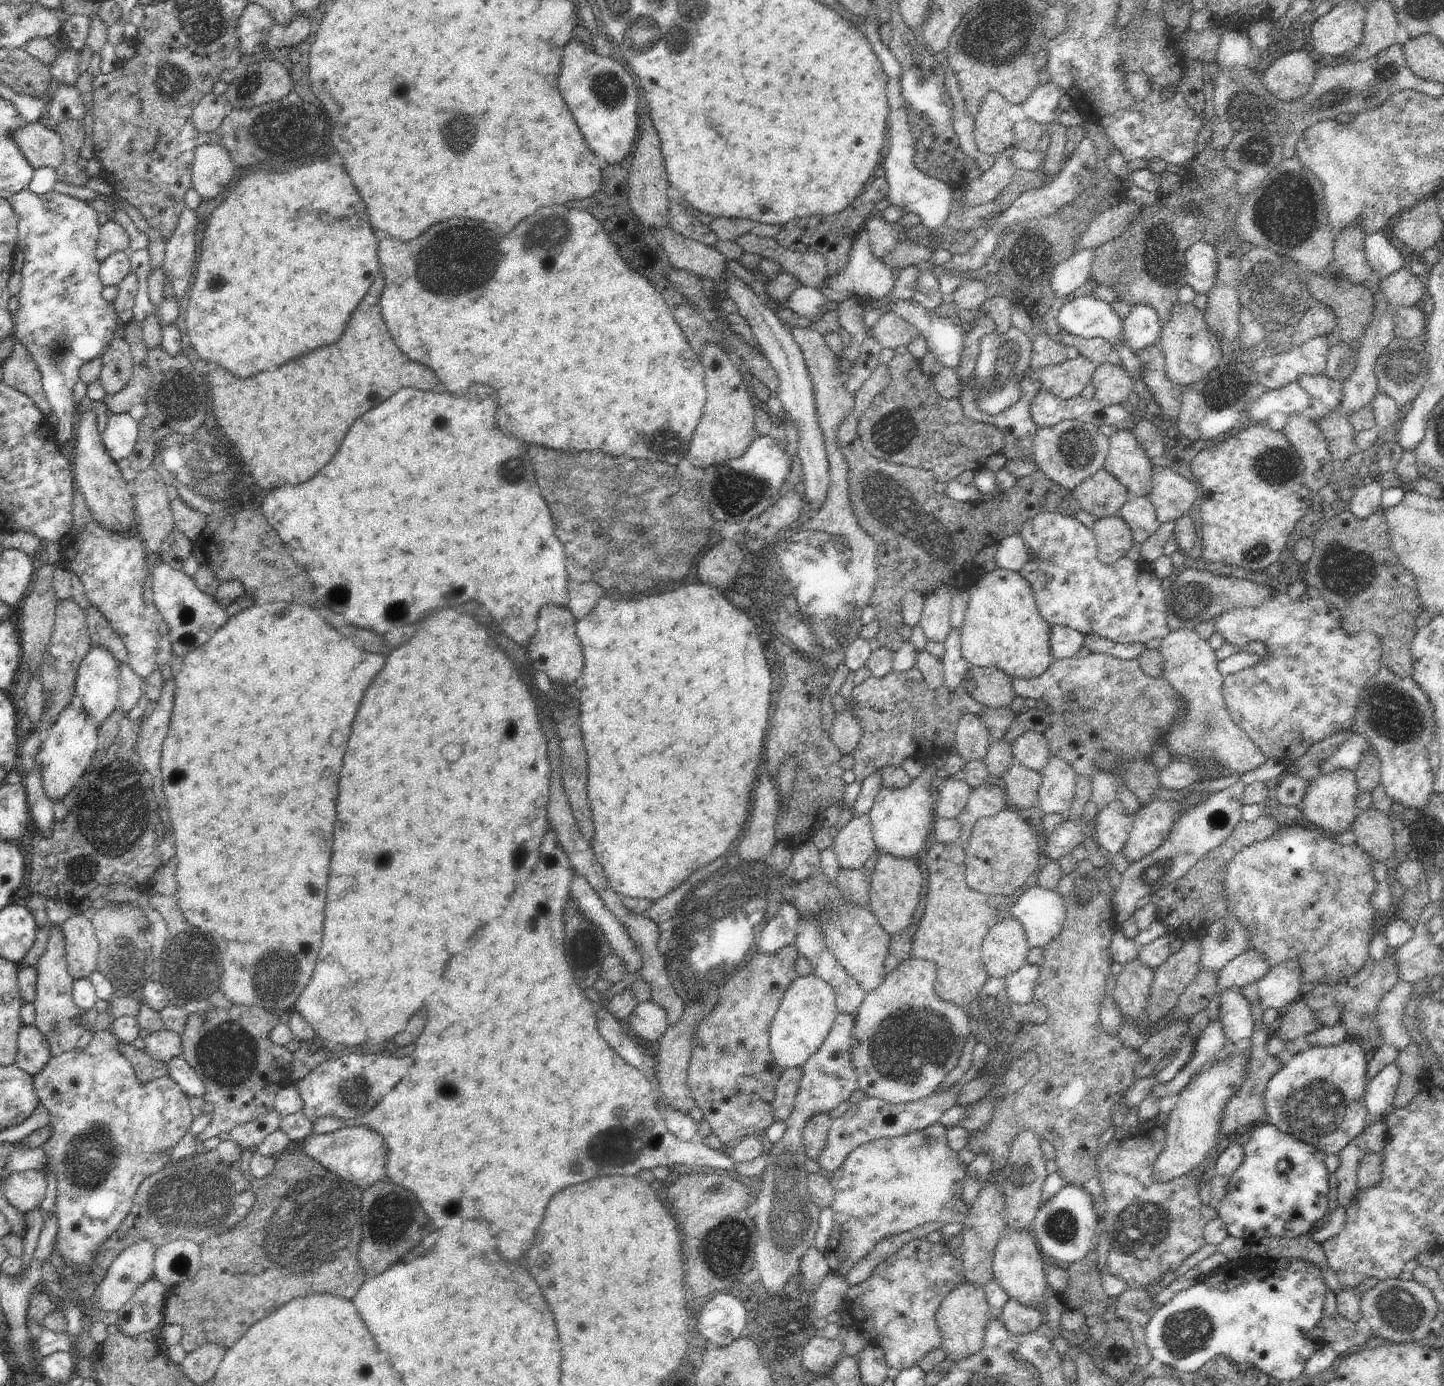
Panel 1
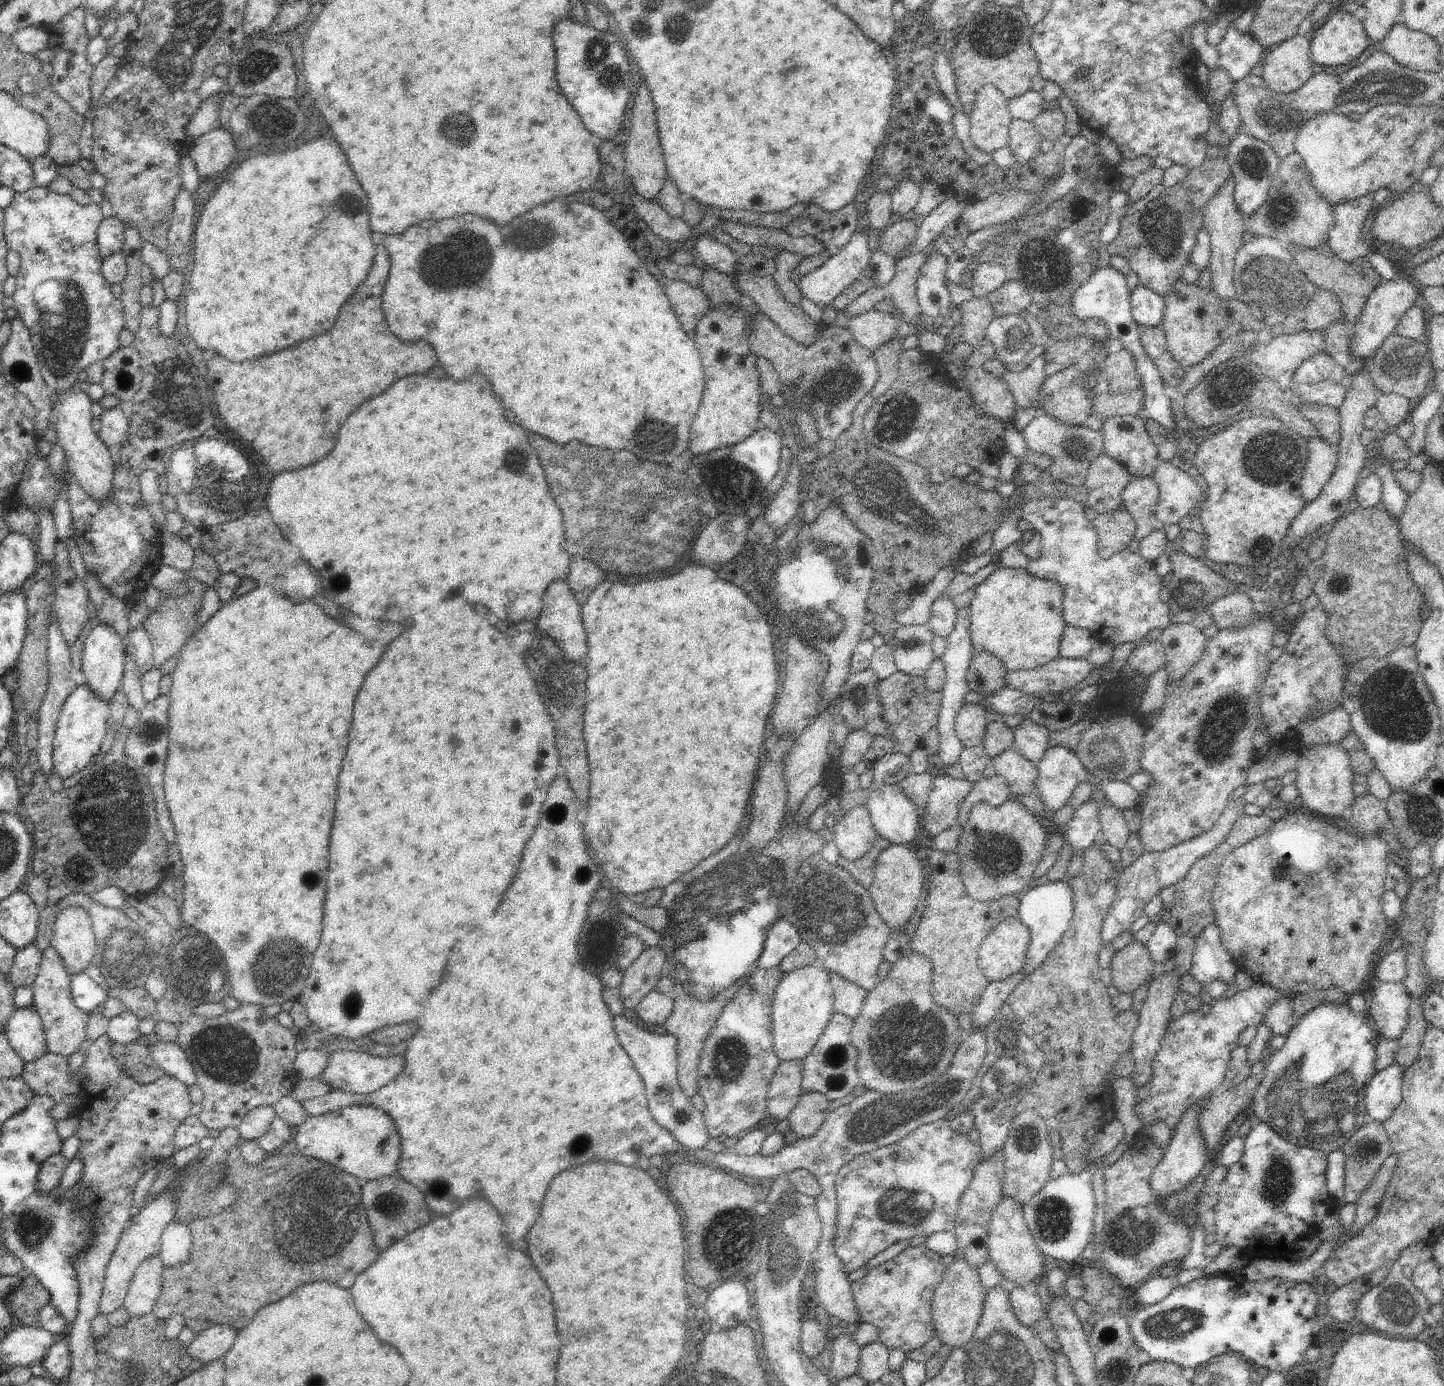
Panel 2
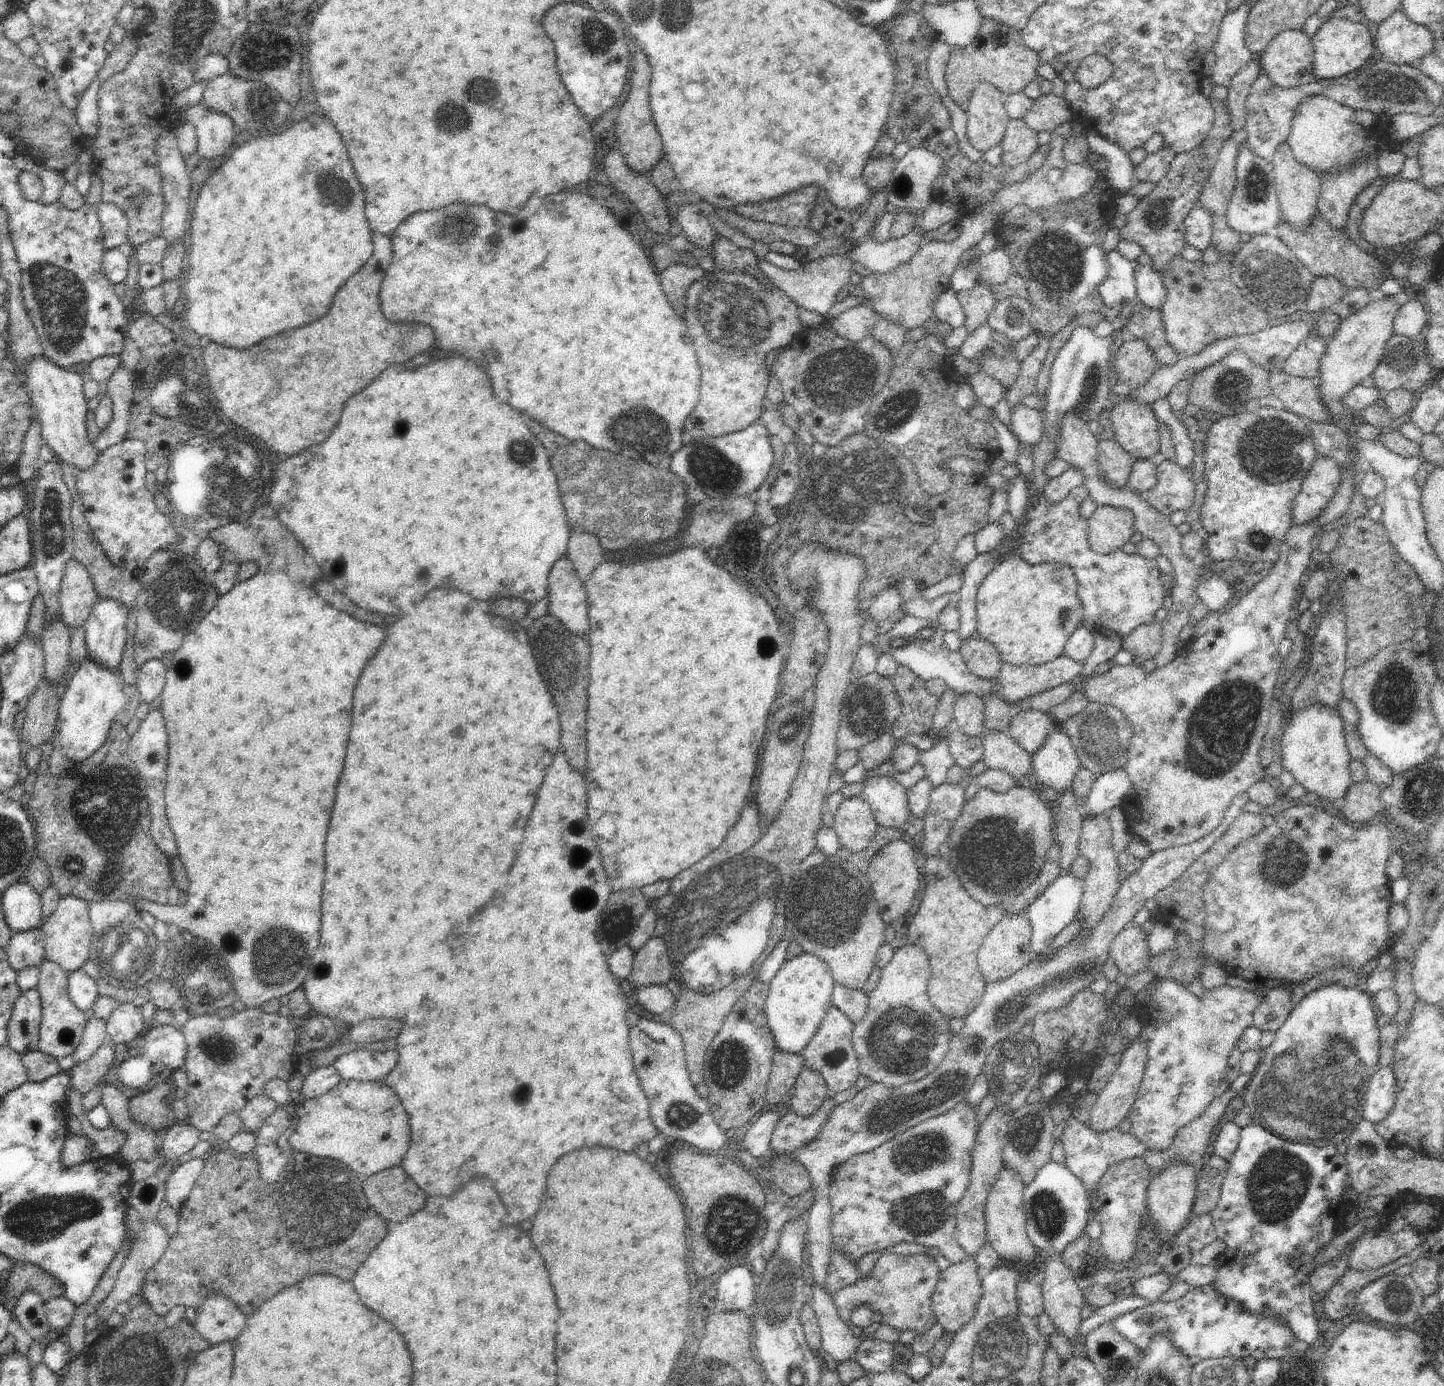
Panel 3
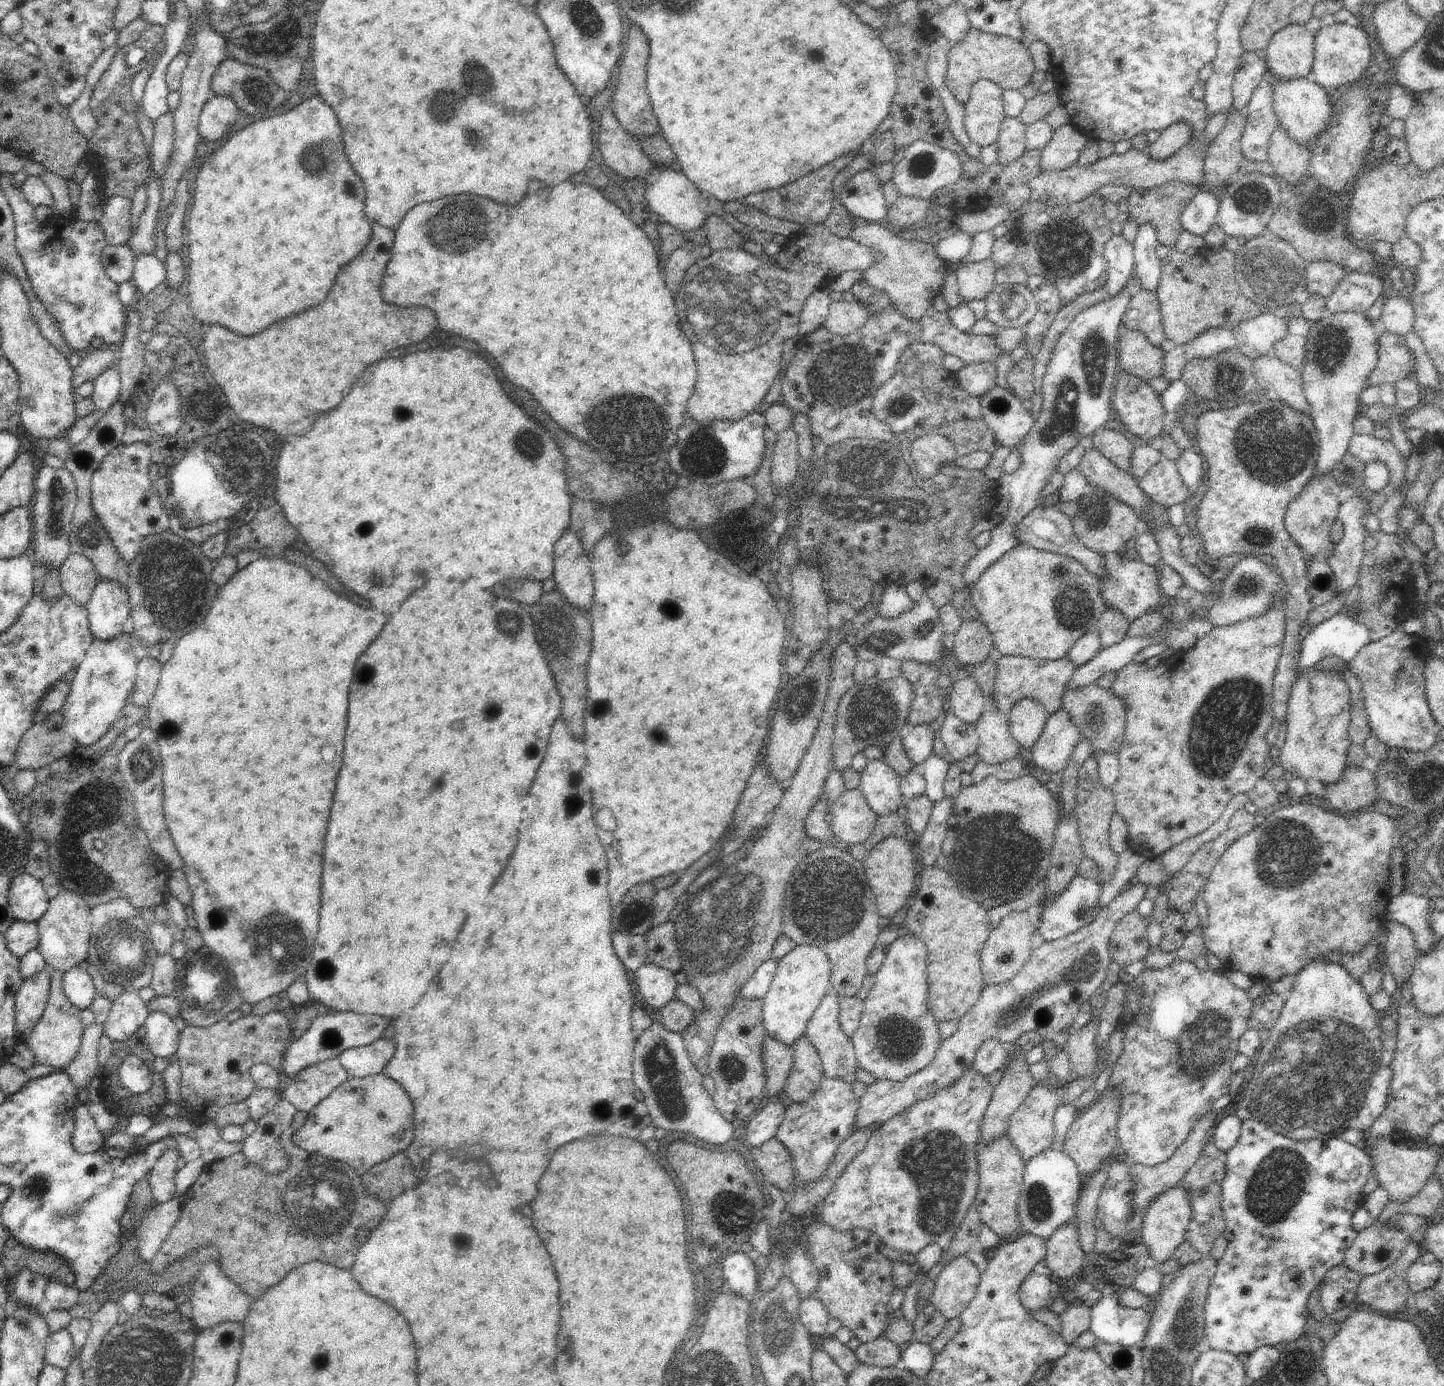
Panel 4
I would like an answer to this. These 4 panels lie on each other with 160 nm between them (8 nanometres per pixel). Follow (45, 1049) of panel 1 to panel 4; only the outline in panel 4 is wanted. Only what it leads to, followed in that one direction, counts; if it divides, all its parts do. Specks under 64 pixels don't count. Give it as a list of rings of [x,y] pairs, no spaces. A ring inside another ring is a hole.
[[[46,967],[41,973],[27,978],[15,996],[15,1019],[18,1043],[27,1044],[47,1005],[50,990],[50,973]]]

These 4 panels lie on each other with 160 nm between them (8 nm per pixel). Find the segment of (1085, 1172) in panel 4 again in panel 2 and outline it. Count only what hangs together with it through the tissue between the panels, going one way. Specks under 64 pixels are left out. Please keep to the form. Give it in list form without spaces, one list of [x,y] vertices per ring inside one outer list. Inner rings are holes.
[[[1159,969],[1156,976],[1149,984],[1146,998],[1144,999],[1139,1011],[1139,1021],[1133,1034],[1133,1045],[1131,1048],[1132,1062],[1135,1064],[1132,1079],[1139,1087],[1146,1084],[1151,1079],[1151,1062],[1158,1054],[1161,1047],[1163,1036],[1165,1035],[1167,1025],[1170,1020],[1170,1006],[1174,996],[1178,994],[1181,988],[1181,976],[1176,973],[1176,969],[1171,972]]]

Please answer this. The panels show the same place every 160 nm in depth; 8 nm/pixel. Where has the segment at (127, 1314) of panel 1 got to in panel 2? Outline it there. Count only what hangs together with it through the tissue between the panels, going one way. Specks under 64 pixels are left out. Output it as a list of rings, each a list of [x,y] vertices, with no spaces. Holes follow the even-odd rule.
[[[159,1254],[150,1257],[136,1270],[128,1294],[122,1305],[132,1315],[144,1315],[153,1312],[153,1308],[161,1295],[163,1262]]]

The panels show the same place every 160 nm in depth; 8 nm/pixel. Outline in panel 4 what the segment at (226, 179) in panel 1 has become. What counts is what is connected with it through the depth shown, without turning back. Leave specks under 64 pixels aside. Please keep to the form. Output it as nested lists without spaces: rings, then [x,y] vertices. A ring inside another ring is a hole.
[[[214,95],[205,103],[197,124],[198,132],[204,142],[224,140],[232,134],[231,128],[236,124],[239,110],[228,96]]]

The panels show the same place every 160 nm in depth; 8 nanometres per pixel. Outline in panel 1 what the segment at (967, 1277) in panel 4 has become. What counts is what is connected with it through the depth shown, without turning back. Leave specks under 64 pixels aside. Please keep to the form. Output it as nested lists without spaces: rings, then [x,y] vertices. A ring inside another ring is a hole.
[[[966,1282],[948,1294],[936,1313],[942,1337],[941,1347],[946,1356],[957,1363],[976,1354],[984,1346],[984,1333],[993,1314],[985,1297],[985,1287]]]

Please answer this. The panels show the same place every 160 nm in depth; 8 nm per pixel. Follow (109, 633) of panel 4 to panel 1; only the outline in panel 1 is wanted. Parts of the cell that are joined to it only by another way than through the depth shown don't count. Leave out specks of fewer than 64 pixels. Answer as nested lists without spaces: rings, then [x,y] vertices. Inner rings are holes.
[[[91,647],[77,670],[74,701],[88,715],[89,722],[100,728],[101,724],[118,708],[120,664],[111,651]]]

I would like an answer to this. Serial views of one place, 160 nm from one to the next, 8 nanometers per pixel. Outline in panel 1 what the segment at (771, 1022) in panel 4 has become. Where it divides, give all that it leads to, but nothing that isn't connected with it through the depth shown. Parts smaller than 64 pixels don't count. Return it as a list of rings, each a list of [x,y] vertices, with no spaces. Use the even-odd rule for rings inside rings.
[[[814,974],[797,977],[784,993],[769,1030],[774,1060],[784,1070],[802,1067],[826,1040],[837,1014],[833,988],[825,980]]]

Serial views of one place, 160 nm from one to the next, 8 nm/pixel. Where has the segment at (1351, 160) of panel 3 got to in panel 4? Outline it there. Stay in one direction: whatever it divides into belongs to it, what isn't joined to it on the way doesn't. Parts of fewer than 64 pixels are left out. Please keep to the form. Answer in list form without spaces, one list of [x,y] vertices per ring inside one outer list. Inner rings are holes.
[[[1271,72],[1267,73],[1271,78],[1274,90],[1274,110],[1279,118],[1280,124],[1287,130],[1288,136],[1293,141],[1306,146],[1306,148],[1314,148],[1314,139],[1328,130],[1329,125],[1335,116],[1335,108],[1328,101],[1328,93],[1330,89],[1324,88],[1322,85],[1316,84],[1309,78],[1301,78],[1291,81],[1280,81],[1276,79]]]

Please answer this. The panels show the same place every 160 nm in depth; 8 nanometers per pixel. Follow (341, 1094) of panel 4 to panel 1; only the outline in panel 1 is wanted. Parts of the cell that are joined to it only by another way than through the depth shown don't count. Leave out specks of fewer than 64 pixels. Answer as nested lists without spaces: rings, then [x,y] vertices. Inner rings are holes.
[[[369,1126],[345,1127],[323,1135],[312,1132],[305,1138],[302,1151],[319,1162],[326,1170],[362,1190],[385,1179],[384,1165],[387,1160],[387,1147],[383,1136],[374,1132]]]

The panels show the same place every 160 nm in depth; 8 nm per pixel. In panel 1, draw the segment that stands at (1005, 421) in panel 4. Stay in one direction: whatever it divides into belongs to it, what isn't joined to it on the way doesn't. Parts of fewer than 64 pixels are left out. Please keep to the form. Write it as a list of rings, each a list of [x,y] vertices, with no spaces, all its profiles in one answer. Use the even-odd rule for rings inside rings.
[[[1076,419],[1065,420],[1050,428],[1040,428],[1034,441],[1034,462],[1050,480],[1059,484],[1065,494],[1103,468],[1108,453],[1109,438],[1092,423],[1082,423]]]

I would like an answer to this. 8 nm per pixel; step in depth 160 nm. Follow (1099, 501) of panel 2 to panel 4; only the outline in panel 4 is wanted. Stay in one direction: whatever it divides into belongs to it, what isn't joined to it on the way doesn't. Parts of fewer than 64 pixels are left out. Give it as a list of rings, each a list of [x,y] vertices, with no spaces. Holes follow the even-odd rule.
[[[1103,427],[1094,432],[1093,448],[1098,449],[1110,462],[1123,471],[1128,471],[1136,447],[1120,428],[1106,430]]]

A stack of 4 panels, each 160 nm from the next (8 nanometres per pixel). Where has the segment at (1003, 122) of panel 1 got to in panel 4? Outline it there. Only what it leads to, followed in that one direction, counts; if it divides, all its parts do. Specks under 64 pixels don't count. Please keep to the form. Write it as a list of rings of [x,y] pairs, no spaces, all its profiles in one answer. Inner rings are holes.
[[[986,79],[976,82],[965,104],[965,129],[970,140],[982,148],[997,142],[1006,117],[1001,86]]]

